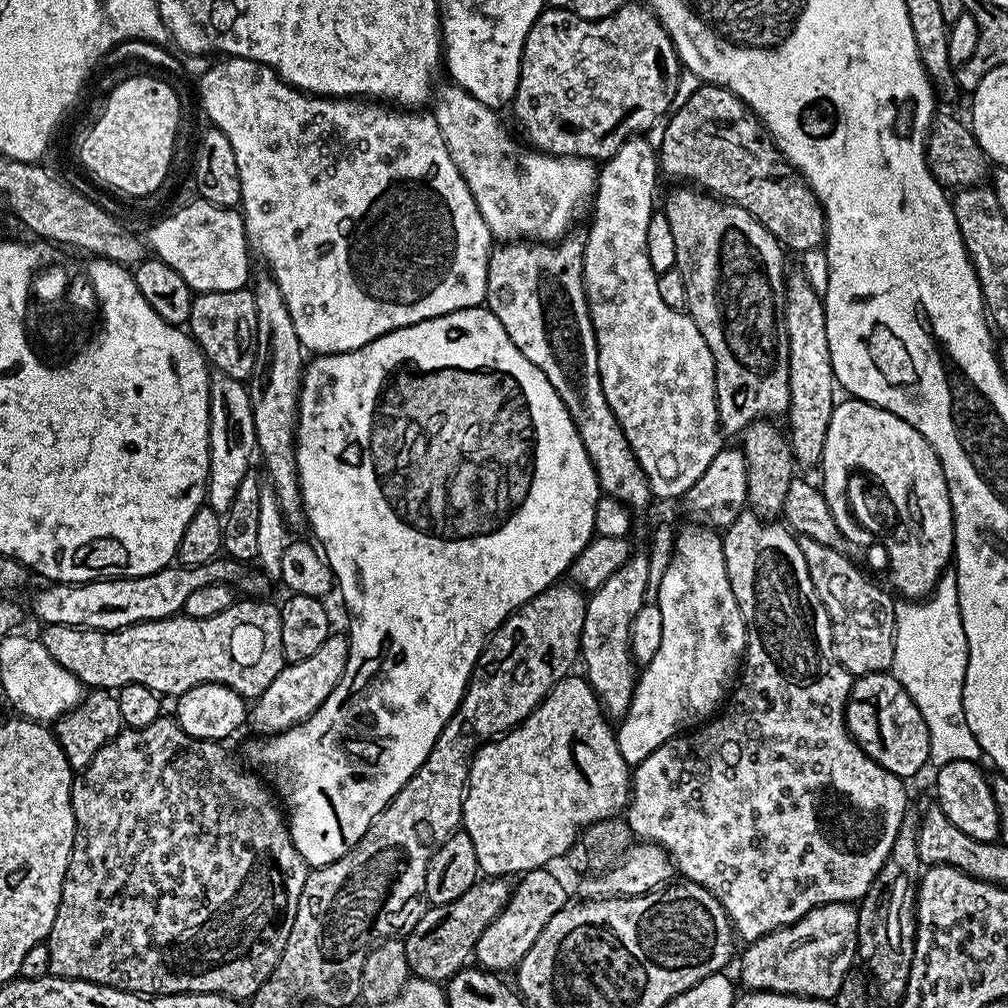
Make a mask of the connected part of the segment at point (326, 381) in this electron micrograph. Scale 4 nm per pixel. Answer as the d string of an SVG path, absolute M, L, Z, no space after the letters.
M484 306L464 308L460 312L451 312L433 320L423 320L417 324L411 324L405 328L387 332L384 336L374 338L370 343L358 350L329 352L309 359L304 369L304 376L300 380L300 406L296 410L296 474L300 479L300 501L304 504L304 519L307 527L309 529L312 527L313 534L320 539L321 545L319 544L319 547L322 549L324 559L332 567L335 587L338 589L338 592L340 588L340 596L344 599L345 606L353 612L352 621L349 622L348 629L346 629L348 661L338 686L334 686L330 698L326 698L326 702L322 702L322 706L318 706L318 710L314 710L314 714L309 720L295 724L294 727L288 728L284 732L268 734L263 738L256 738L260 740L250 741L244 748L245 757L243 756L243 759L269 785L274 786L275 795L279 797L283 807L286 809L288 833L292 835L294 846L298 850L298 854L302 854L304 863L312 868L321 868L338 858L342 858L342 854L349 852L364 837L366 830L372 825L377 814L395 798L398 790L402 790L402 786L406 786L406 782L410 782L410 778L418 770L418 766L422 766L422 762L426 762L426 754L430 754L438 734L442 734L446 722L459 706L460 699L464 697L468 679L478 662L480 651L484 649L484 644L488 641L488 637L498 630L498 626L502 626L502 622L507 616L511 616L523 604L530 602L530 598L542 594L542 590L552 587L553 584L563 577L560 576L563 572L565 575L571 569L572 564L578 558L578 554L582 554L582 550L590 543L595 533L594 506L600 501L602 493L600 483L596 480L596 472L592 469L592 459L588 457L586 446L582 446L582 438L578 434L578 430L574 426L574 422L570 418L562 398L558 398L558 394L554 390L554 386L550 386L546 374L542 370L538 370L538 366L534 366L534 362L530 362L530 358L526 358L526 354L522 354L522 350L518 350L518 346L514 346L510 334L506 334L502 322L498 322L495 314L488 311L487 307Z

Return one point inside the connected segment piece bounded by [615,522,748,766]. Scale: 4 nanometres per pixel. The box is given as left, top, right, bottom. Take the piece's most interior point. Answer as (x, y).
(704, 640)

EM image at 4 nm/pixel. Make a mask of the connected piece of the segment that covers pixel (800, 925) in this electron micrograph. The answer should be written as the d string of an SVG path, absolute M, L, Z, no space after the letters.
M851 903L824 904L798 922L751 941L740 960L740 980L750 992L781 992L835 1001L857 959L858 914Z

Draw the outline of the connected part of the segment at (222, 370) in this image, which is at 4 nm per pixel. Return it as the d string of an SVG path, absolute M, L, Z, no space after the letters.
M242 287L229 292L202 292L193 295L186 328L203 352L204 359L219 375L242 381L247 381L251 377L256 357L256 331L258 330L258 314L254 314L254 294L251 290Z

